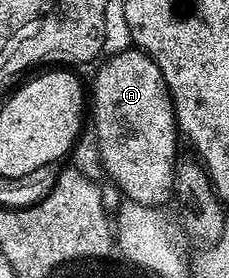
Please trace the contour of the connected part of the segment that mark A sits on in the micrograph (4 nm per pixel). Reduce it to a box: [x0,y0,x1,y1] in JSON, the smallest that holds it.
[91,46,179,206]

